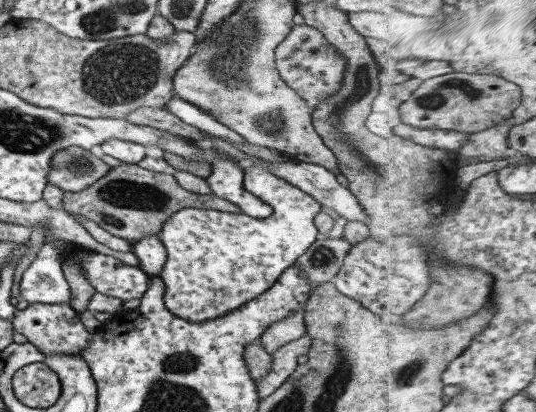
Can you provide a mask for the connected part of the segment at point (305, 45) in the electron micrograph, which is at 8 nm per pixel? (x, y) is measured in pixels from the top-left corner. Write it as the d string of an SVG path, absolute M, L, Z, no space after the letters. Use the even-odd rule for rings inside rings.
M300 24L291 27L286 37L274 50L275 65L280 79L291 87L310 109L314 109L316 103L334 94L344 78L346 63L344 57L336 53L334 47L328 45L324 35L314 27Z

